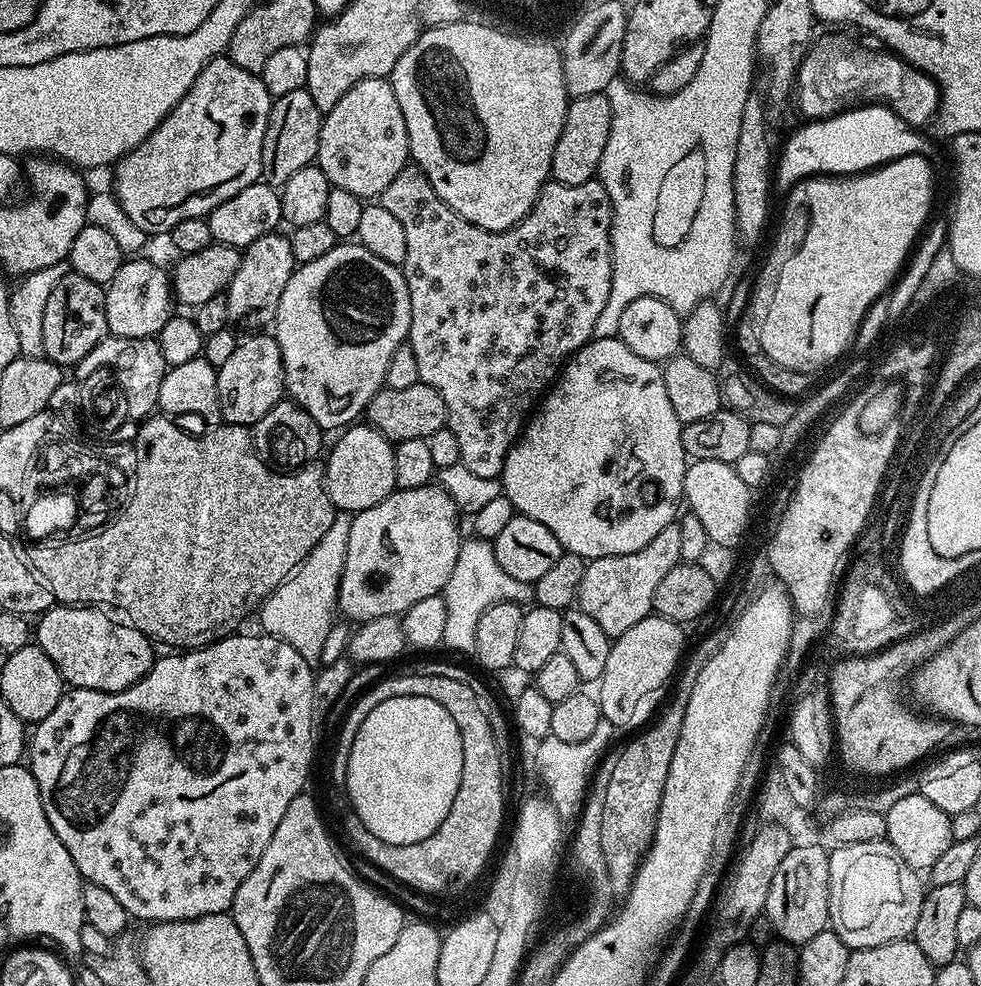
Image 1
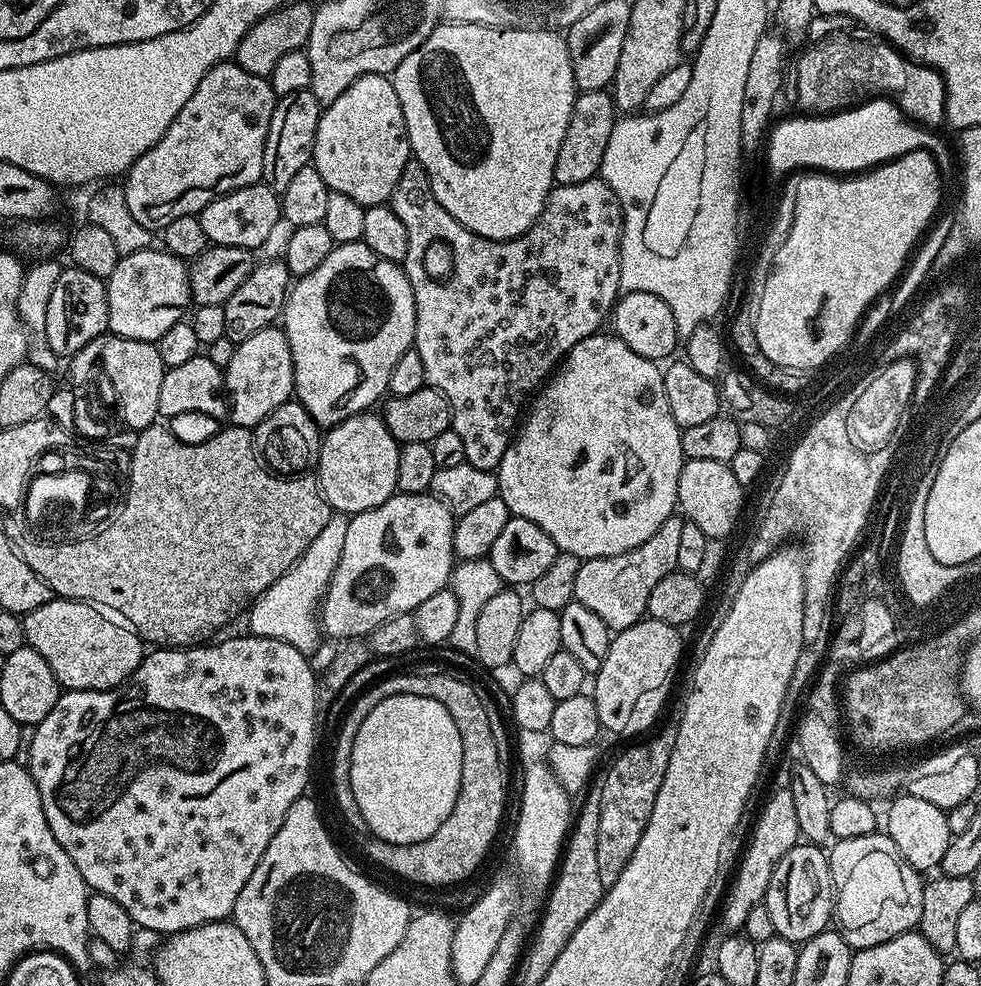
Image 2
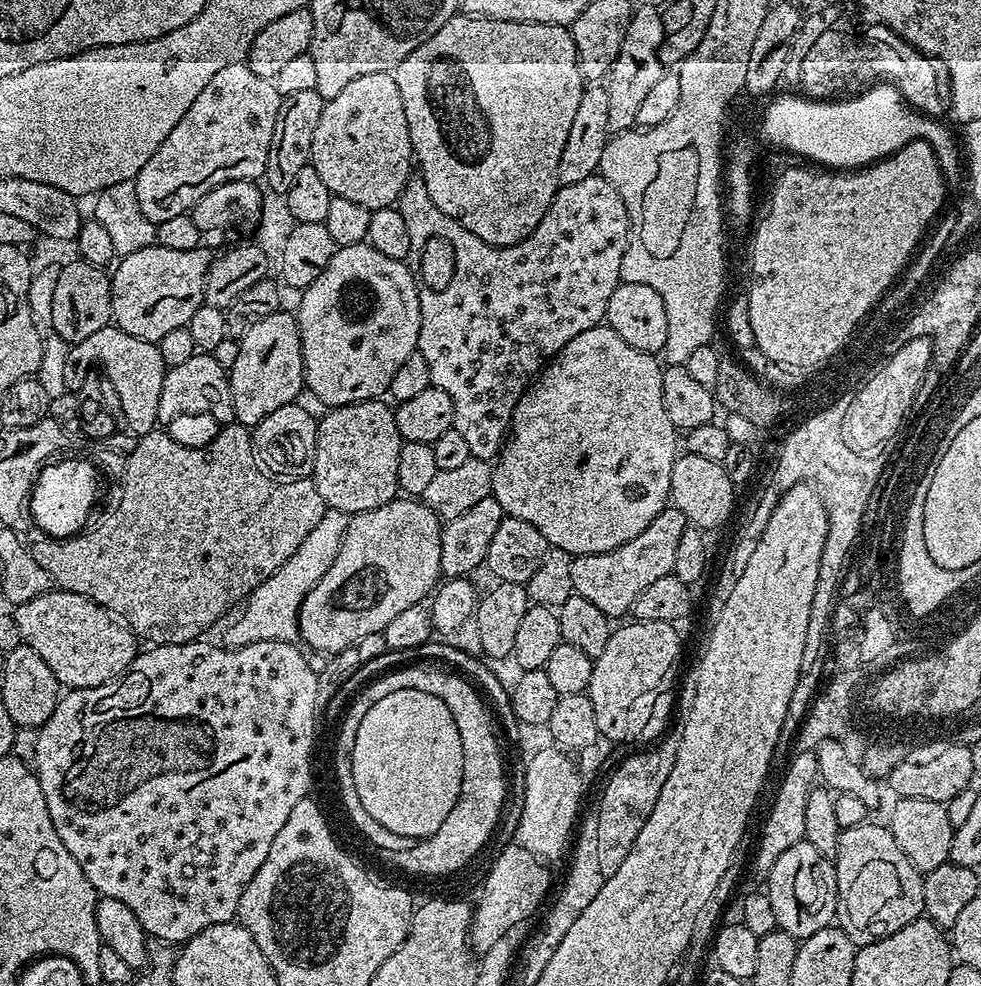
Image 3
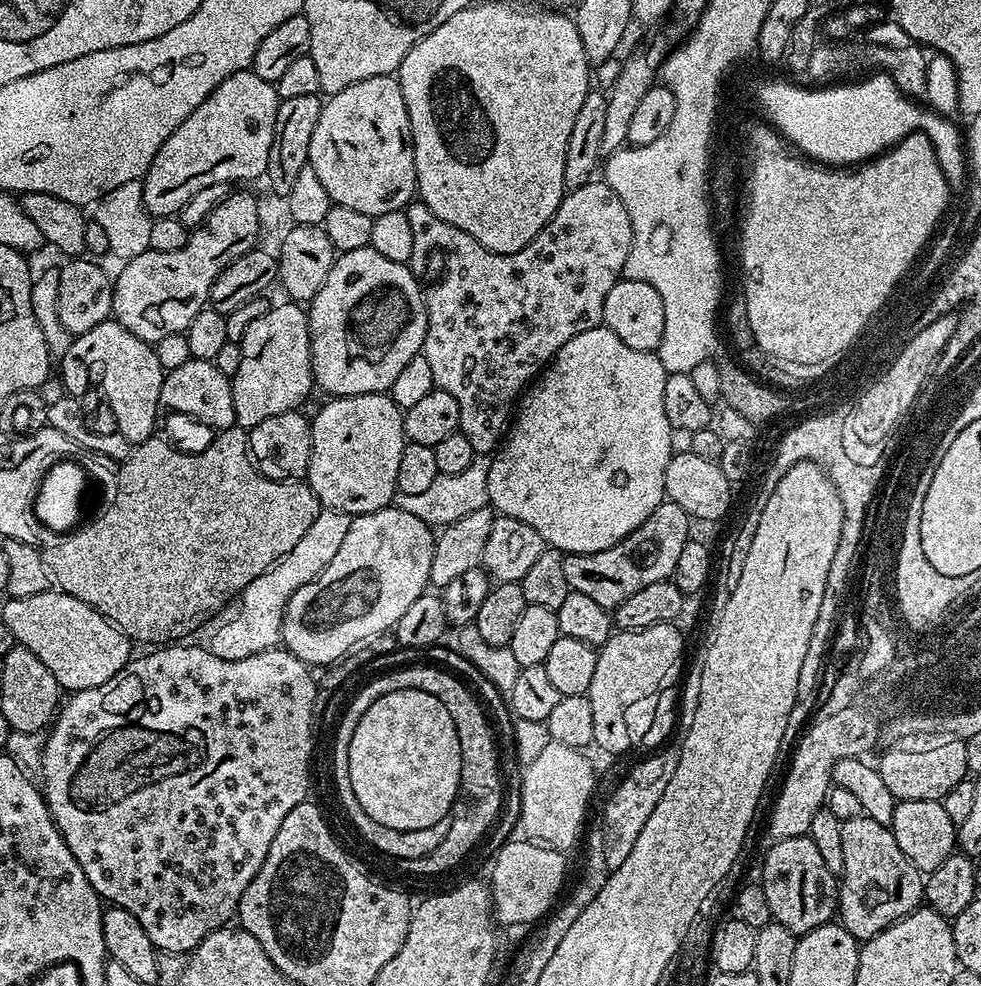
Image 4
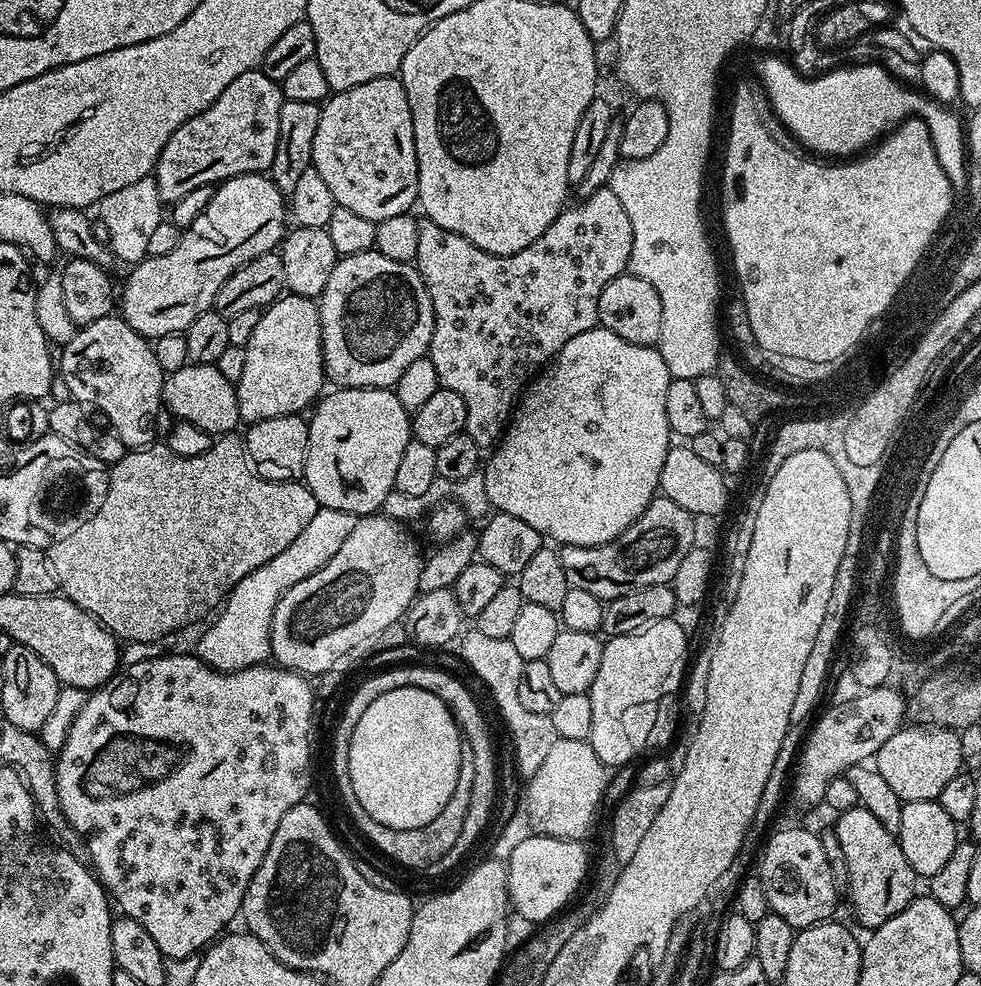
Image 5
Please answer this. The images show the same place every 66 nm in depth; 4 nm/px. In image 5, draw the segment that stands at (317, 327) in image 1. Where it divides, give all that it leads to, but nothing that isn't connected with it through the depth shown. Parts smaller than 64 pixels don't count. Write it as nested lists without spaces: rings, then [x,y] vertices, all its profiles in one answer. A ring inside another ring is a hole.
[[[375,250],[339,257],[334,270],[330,270],[330,282],[326,282],[326,290],[322,290],[322,294],[318,298],[318,307],[320,309],[320,325],[322,326],[324,375],[331,383],[333,380],[333,385],[336,388],[392,388],[398,382],[398,378],[402,378],[402,373],[406,371],[406,366],[410,366],[410,362],[418,362],[418,358],[426,355],[436,325],[434,306],[430,302],[430,294],[422,282],[420,273],[412,264],[393,262],[391,258],[386,258]]]

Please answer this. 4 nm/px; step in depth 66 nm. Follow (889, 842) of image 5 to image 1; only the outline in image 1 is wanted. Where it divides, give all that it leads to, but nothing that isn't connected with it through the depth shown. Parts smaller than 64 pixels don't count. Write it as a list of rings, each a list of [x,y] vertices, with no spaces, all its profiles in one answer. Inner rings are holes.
[[[887,839],[837,843],[835,847],[836,849],[828,852],[828,919],[831,931],[836,932],[838,938],[842,938],[842,942],[850,950],[873,948],[895,940],[909,939],[918,922],[918,913],[922,910],[926,891],[926,884],[920,881],[921,873],[911,868]]]

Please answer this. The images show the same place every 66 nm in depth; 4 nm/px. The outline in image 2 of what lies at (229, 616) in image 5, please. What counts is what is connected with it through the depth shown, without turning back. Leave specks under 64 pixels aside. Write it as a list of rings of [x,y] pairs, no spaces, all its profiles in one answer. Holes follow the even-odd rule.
[[[334,514],[322,526],[322,531],[306,546],[304,553],[274,582],[258,599],[253,600],[247,609],[247,631],[254,636],[262,638],[275,638],[282,642],[290,642],[294,650],[303,656],[315,657],[315,652],[320,648],[322,629],[318,623],[320,602],[328,591],[330,578],[334,578],[334,570],[338,566],[338,558],[342,558],[342,546],[346,542],[346,526],[349,517],[344,514]]]

